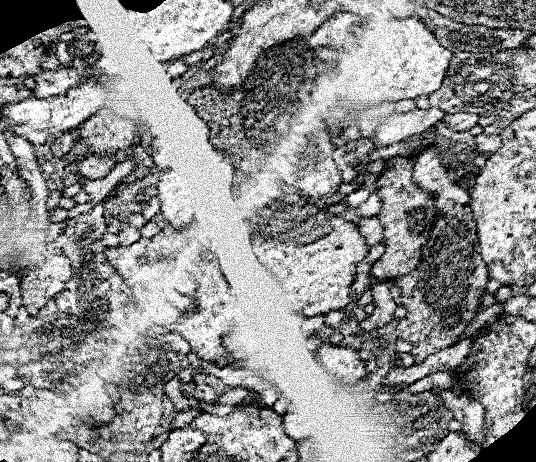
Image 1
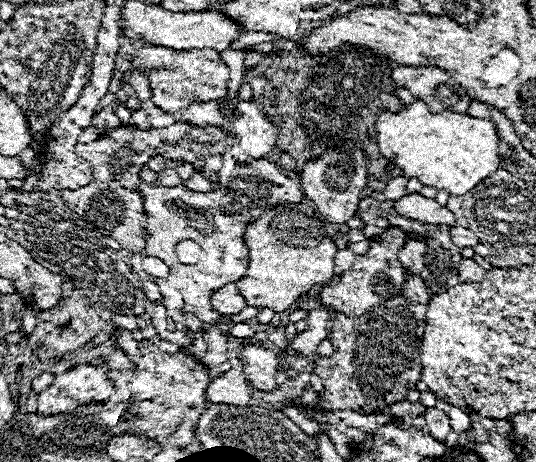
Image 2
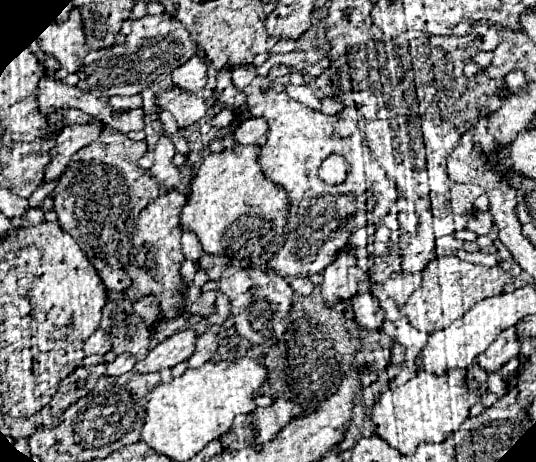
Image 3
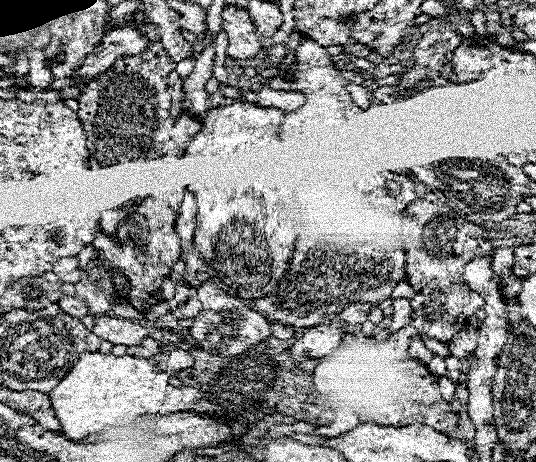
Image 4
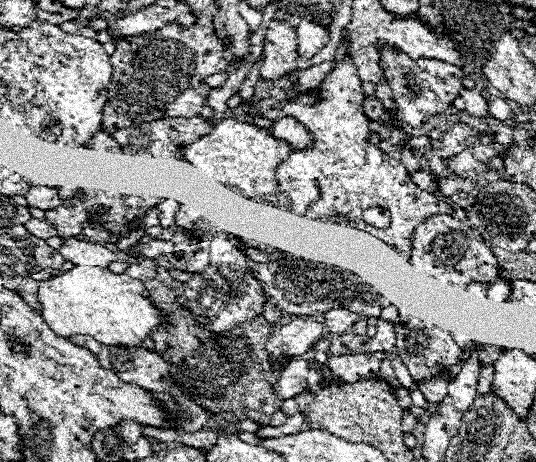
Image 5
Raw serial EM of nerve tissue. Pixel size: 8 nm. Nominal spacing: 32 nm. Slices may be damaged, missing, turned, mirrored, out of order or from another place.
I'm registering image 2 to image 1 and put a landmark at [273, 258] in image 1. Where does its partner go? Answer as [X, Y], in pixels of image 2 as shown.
[254, 242]

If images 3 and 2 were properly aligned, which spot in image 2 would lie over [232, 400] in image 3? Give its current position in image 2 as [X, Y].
[424, 127]

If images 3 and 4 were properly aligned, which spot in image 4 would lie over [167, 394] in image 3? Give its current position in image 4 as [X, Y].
[98, 364]

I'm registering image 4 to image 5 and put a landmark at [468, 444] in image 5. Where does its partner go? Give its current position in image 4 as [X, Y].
[513, 391]

